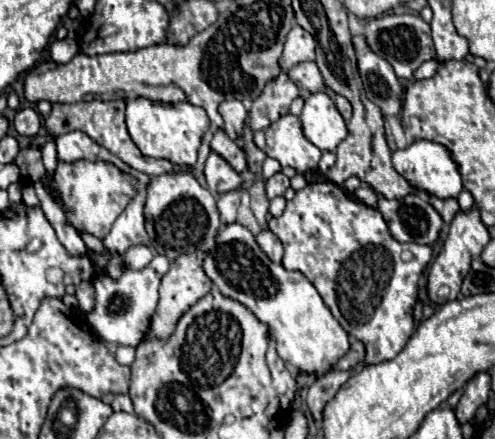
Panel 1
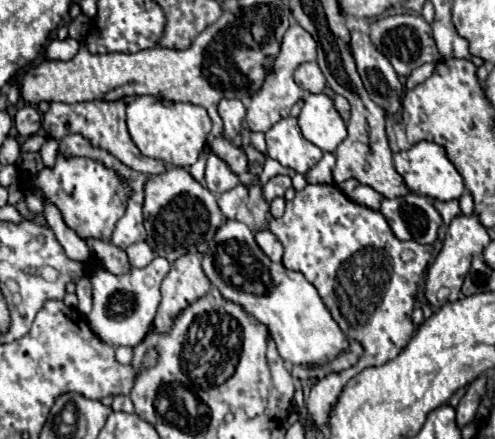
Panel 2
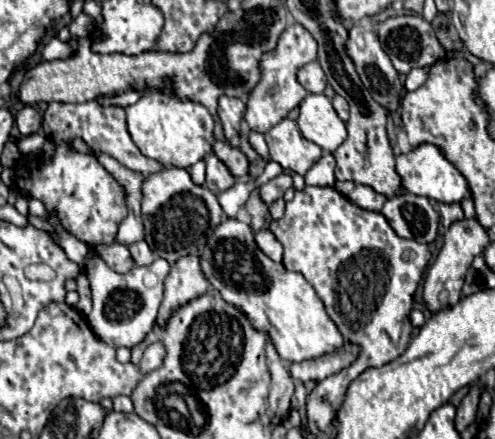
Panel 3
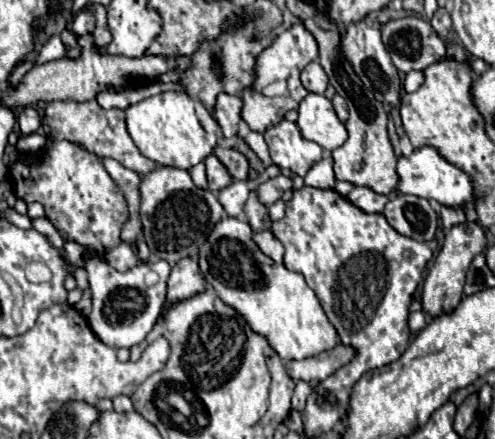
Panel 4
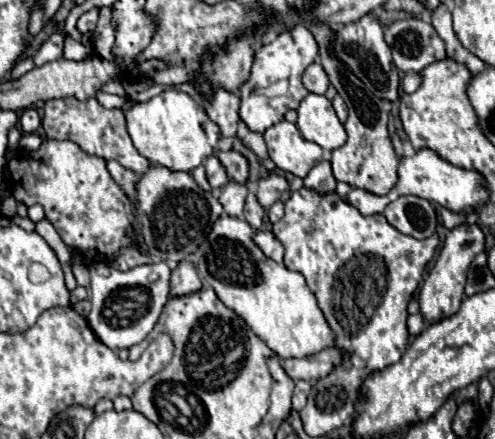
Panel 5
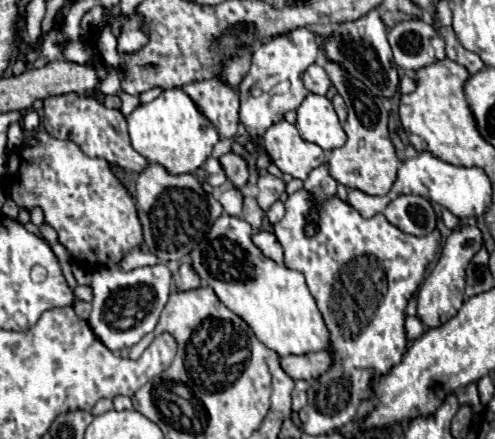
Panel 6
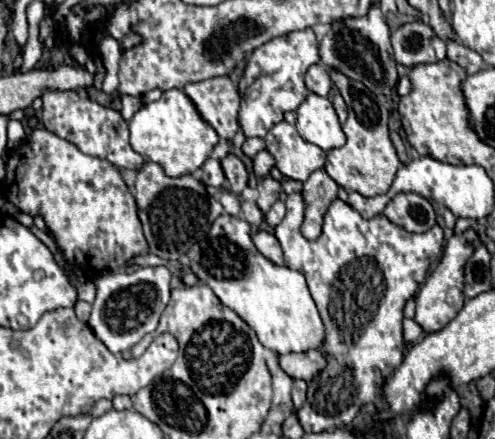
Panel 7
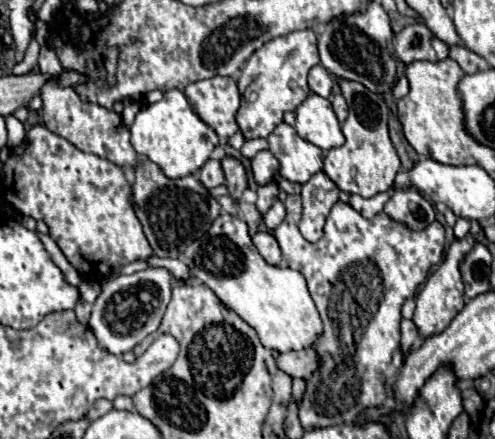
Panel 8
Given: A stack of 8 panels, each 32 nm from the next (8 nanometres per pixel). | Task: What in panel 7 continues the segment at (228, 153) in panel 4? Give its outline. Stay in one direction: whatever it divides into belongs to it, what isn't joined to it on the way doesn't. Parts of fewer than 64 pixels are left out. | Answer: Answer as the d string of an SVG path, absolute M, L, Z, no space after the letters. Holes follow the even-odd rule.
M234 154L224 156L220 162L222 162L224 174L226 174L228 182L230 182L230 190L236 192L236 194L240 194L240 192L244 190L244 186L248 184L248 170L246 170L246 164L244 164L238 156L234 156Z

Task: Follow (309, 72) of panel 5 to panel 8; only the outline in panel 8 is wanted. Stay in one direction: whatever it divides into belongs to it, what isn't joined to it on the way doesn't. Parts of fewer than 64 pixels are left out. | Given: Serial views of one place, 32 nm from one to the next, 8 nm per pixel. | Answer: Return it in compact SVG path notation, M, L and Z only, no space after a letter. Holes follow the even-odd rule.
M312 66L310 74L308 74L308 88L322 96L322 98L328 98L330 96L330 90L334 86L334 78L328 76L328 72L324 72L324 66Z

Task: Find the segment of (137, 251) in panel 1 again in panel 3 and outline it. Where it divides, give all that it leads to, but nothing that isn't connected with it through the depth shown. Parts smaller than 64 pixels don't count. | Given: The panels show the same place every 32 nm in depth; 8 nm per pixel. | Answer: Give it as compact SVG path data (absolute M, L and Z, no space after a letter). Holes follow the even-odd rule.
M144 240L136 242L136 244L130 244L128 250L130 250L130 256L132 256L136 266L148 266L154 260L154 254L152 254L152 250L148 248L148 244Z

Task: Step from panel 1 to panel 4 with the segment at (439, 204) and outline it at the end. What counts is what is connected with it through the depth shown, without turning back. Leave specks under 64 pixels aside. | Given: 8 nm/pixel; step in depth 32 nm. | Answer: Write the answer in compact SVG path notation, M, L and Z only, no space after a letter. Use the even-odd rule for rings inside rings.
M442 206L442 216L444 216L444 228L450 228L454 224L462 224L466 220L462 208L448 208Z

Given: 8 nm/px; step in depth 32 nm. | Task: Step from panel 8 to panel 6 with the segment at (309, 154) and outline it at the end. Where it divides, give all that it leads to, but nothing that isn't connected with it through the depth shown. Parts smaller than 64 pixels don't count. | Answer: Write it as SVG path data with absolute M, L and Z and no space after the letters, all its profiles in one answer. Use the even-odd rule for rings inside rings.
M280 120L264 134L264 146L270 160L284 172L294 178L306 180L310 170L320 166L324 158L324 150L312 142L300 138L294 124Z

